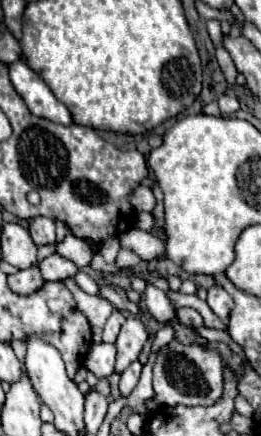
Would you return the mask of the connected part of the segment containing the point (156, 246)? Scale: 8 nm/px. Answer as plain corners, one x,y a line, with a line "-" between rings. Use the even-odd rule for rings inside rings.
127,230
119,236
121,246
123,248
131,248
133,252
139,254
141,260
153,260
153,258
165,258
165,242
151,234
151,232
143,232
143,230

